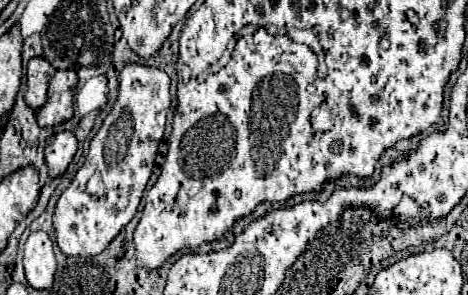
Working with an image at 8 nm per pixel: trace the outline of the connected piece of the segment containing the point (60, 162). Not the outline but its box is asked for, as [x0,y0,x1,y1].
[45,132,77,174]

